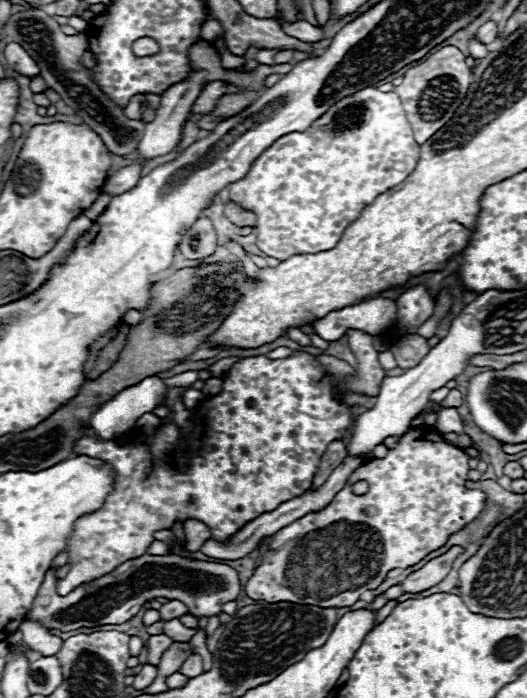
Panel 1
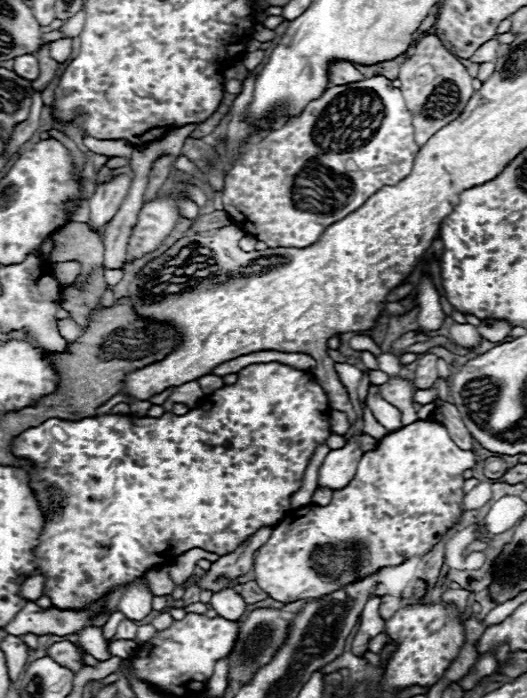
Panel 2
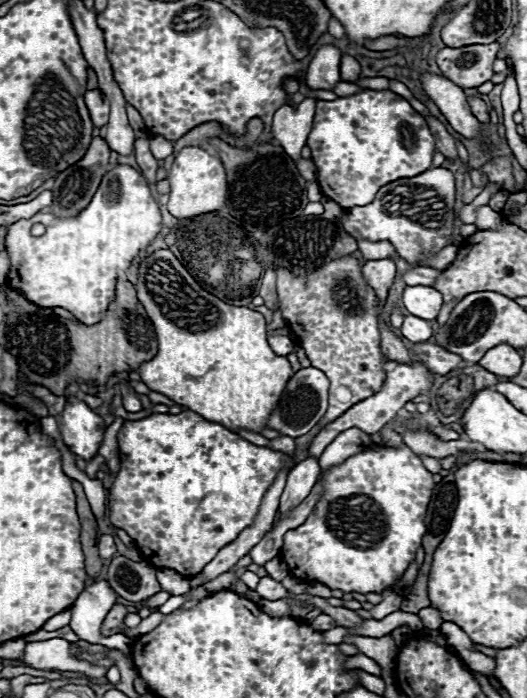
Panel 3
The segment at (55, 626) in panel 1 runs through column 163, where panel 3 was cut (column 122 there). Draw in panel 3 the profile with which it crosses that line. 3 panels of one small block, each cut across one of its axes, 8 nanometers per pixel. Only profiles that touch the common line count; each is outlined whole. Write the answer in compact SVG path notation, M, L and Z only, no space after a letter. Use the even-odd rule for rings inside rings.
M124 556L112 558L108 566L108 584L118 596L130 602L142 602L160 592L156 568L146 562L132 562Z

